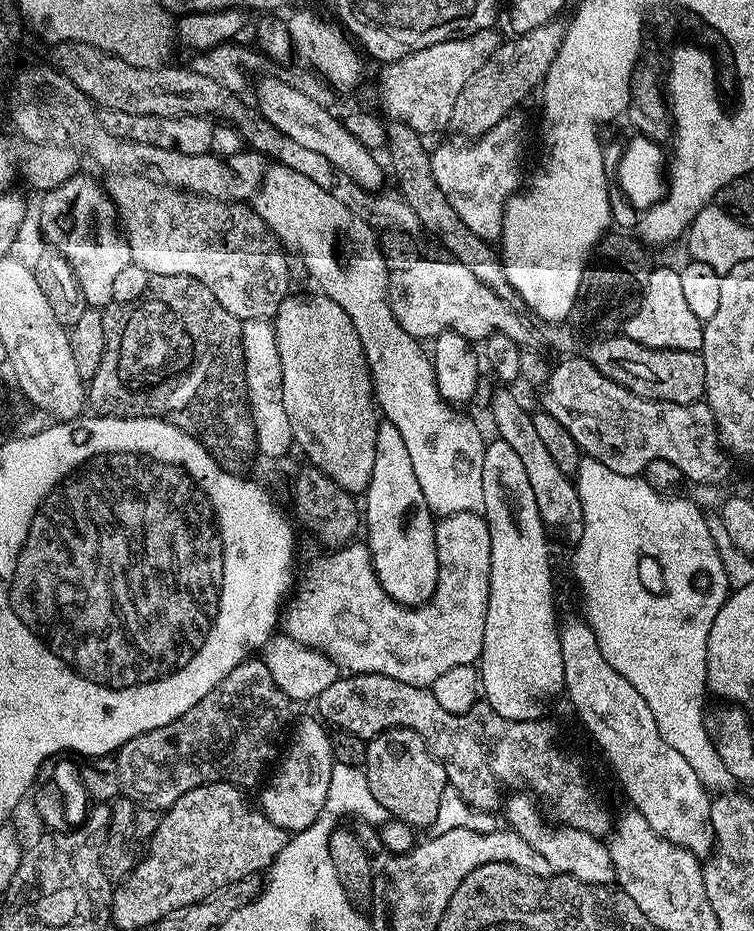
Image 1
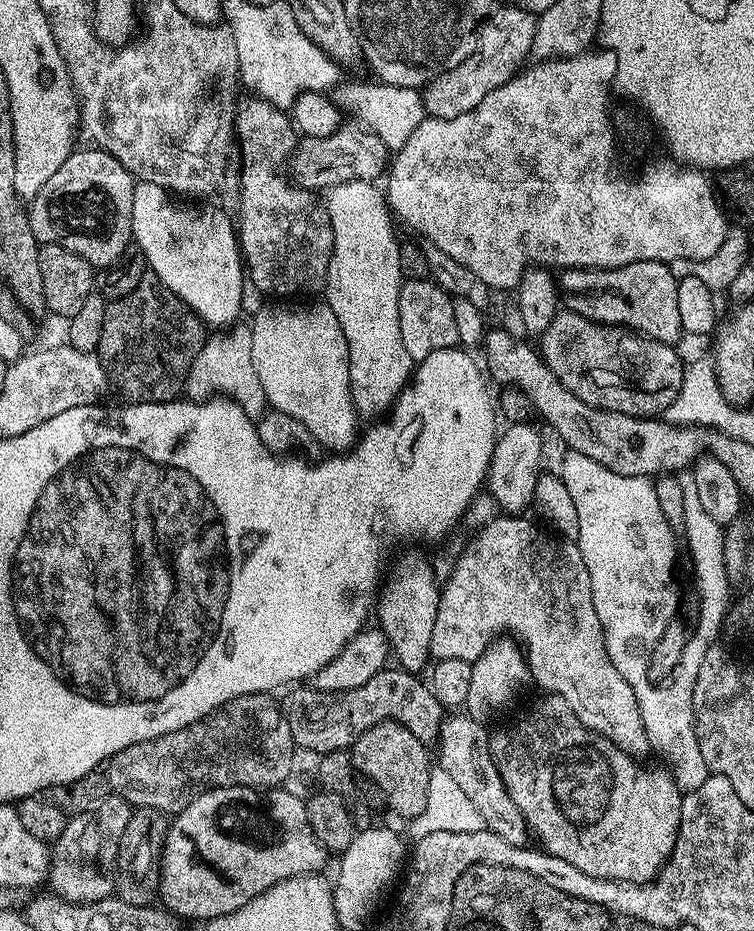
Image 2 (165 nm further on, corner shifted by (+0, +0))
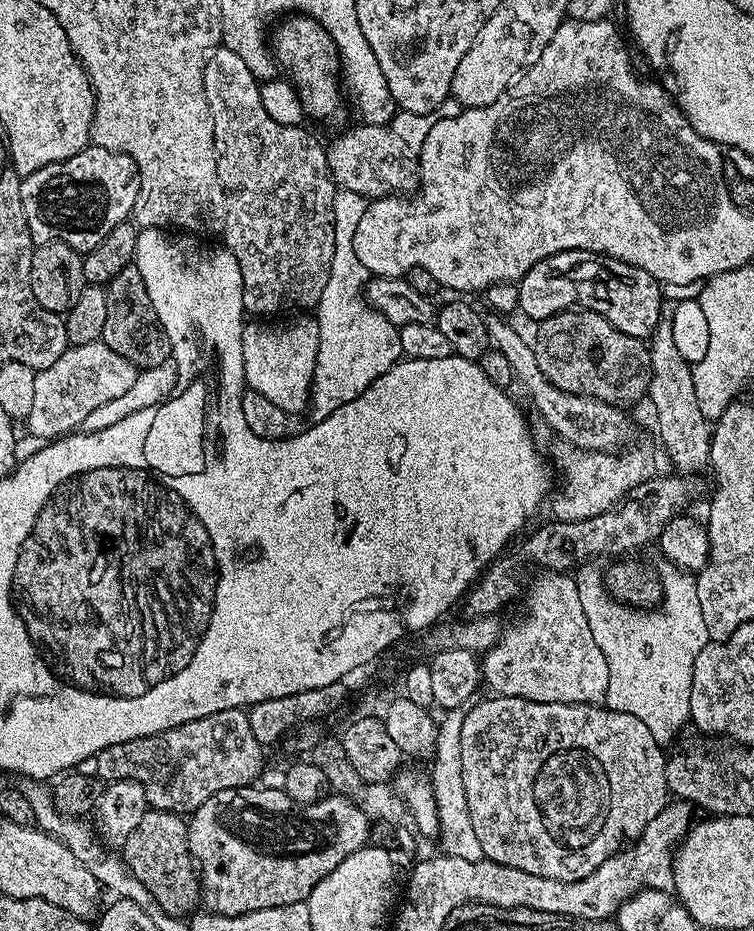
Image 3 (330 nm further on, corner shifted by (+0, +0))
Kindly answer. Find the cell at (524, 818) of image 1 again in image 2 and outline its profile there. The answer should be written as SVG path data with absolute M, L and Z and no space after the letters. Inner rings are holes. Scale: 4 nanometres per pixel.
M452 714L441 723L438 743L434 756L440 759L439 771L454 778L454 783L470 798L478 813L484 819L484 827L489 832L506 838L506 842L520 846L525 843L526 821L508 797L500 770L495 759L488 760L488 732L483 723L472 720L467 714Z

